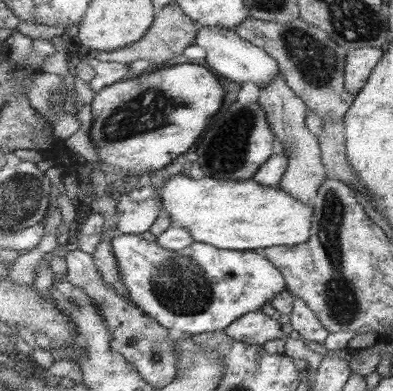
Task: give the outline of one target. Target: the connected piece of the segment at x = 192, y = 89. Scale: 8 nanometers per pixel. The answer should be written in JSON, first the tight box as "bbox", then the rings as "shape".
{"bbox":[89,63,226,180],"shape":[[[182,63],[182,65],[174,65],[174,67],[166,67],[166,69],[148,71],[138,77],[114,83],[114,85],[105,87],[102,91],[97,92],[92,103],[90,103],[93,115],[89,131],[90,141],[94,144],[98,157],[102,162],[119,167],[119,169],[122,169],[122,174],[124,173],[135,180],[140,175],[144,175],[144,173],[150,173],[150,171],[156,171],[156,169],[166,167],[166,165],[172,163],[174,159],[180,158],[179,156],[182,155],[182,153],[190,151],[190,147],[196,145],[196,141],[200,139],[200,135],[202,135],[204,129],[208,127],[210,117],[214,117],[214,115],[222,109],[224,95],[226,95],[226,88],[222,87],[222,83],[220,83],[220,79],[218,79],[218,74],[212,71],[209,67],[204,67],[204,65],[197,63]]]}

